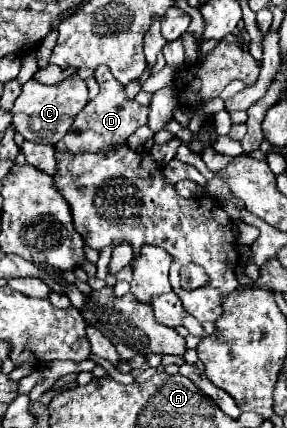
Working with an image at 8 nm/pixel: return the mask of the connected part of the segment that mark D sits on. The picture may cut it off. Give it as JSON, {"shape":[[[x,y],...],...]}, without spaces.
{"shape":[[[106,66],[96,68],[96,82],[100,86],[100,94],[90,100],[84,110],[74,118],[72,128],[66,132],[62,142],[56,144],[56,150],[68,154],[82,154],[82,152],[106,152],[112,150],[114,144],[122,144],[138,126],[148,122],[148,108],[140,106],[136,100],[124,98],[124,86],[112,76]]]}

